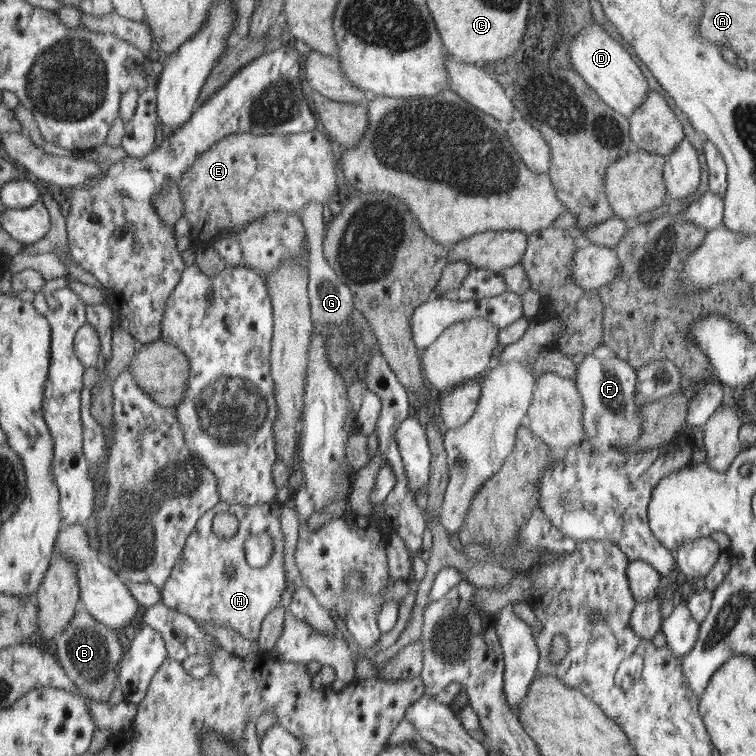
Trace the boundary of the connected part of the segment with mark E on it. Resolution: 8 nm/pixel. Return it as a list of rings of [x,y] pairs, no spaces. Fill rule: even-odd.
[[[320,130],[297,134],[276,134],[258,136],[256,134],[230,134],[222,138],[202,156],[187,173],[182,172],[179,191],[185,204],[184,217],[190,223],[189,244],[198,254],[210,249],[220,240],[237,238],[238,234],[254,219],[270,213],[296,213],[298,216],[306,203],[316,201],[327,206],[332,194],[338,194],[336,154],[332,152],[330,140]]]

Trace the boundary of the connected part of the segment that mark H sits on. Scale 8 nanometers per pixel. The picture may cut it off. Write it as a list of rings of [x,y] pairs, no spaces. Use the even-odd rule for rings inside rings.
[[[278,500],[253,506],[240,504],[224,506],[224,503],[219,502],[216,507],[201,516],[196,530],[185,543],[185,548],[173,568],[172,576],[162,589],[162,603],[190,616],[199,629],[210,622],[239,632],[244,639],[257,641],[263,620],[274,608],[280,606],[280,596],[286,588],[285,536],[280,520],[284,504]],[[218,512],[230,512],[240,520],[238,532],[232,538],[218,538],[212,532],[212,520]],[[264,532],[270,533],[274,538],[276,549],[264,567],[260,569],[250,567],[244,555],[244,542]],[[226,566],[234,569],[234,576],[224,574]]]

